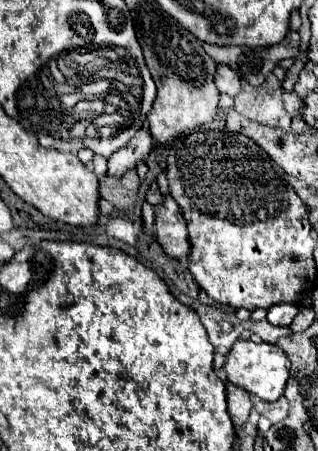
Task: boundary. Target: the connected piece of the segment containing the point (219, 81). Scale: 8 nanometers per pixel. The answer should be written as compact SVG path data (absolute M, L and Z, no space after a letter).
M218 66L214 82L216 82L216 88L218 88L222 94L228 94L228 96L232 96L232 98L234 98L236 94L240 94L240 78L236 76L236 72L232 72L232 70L226 68L226 66Z

